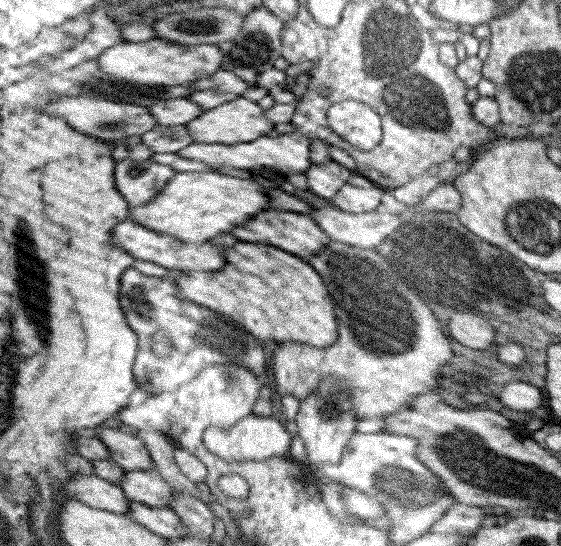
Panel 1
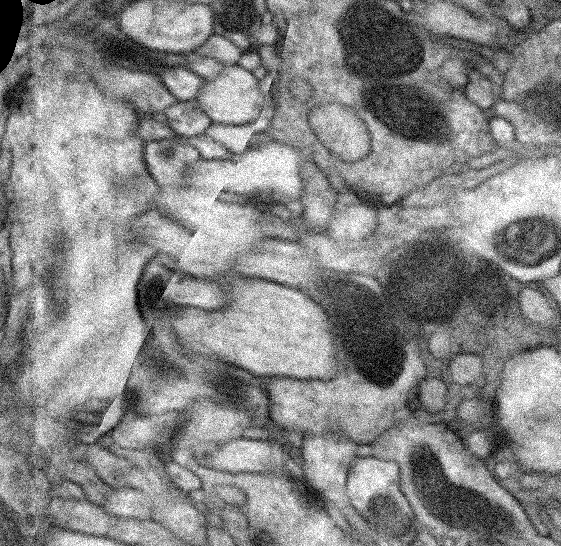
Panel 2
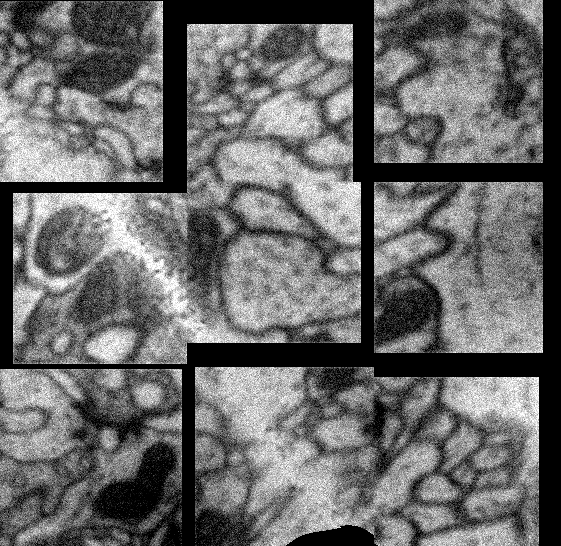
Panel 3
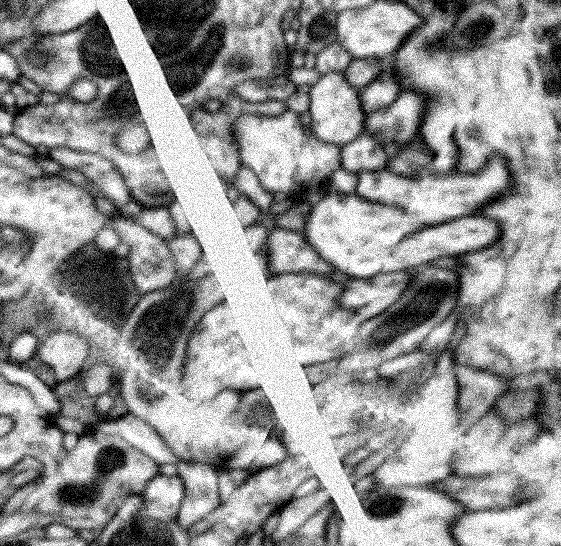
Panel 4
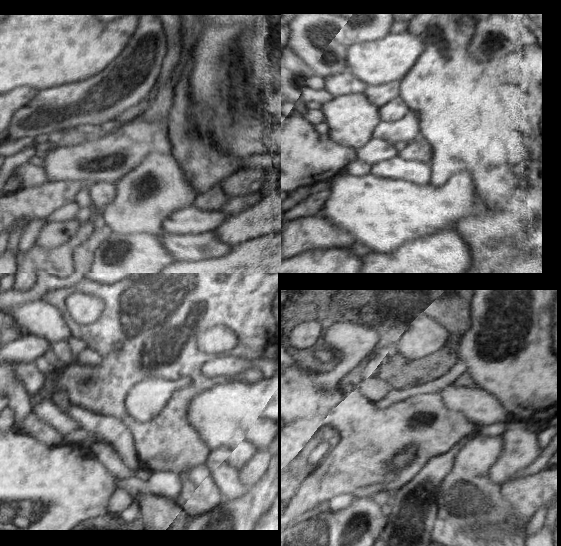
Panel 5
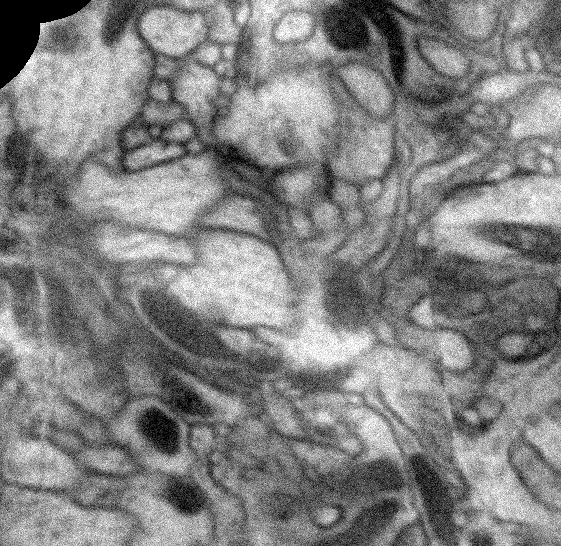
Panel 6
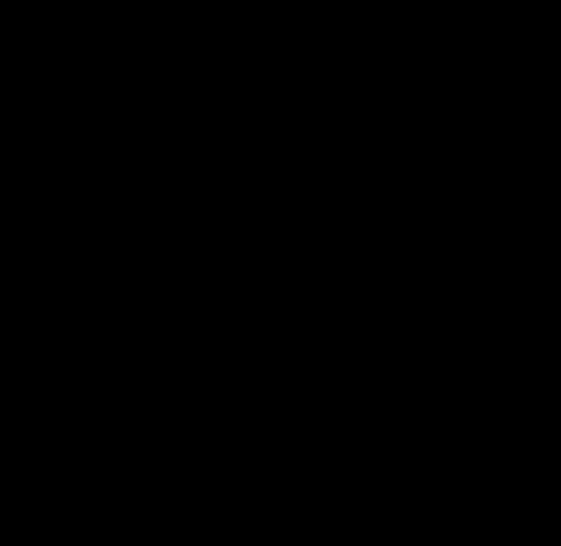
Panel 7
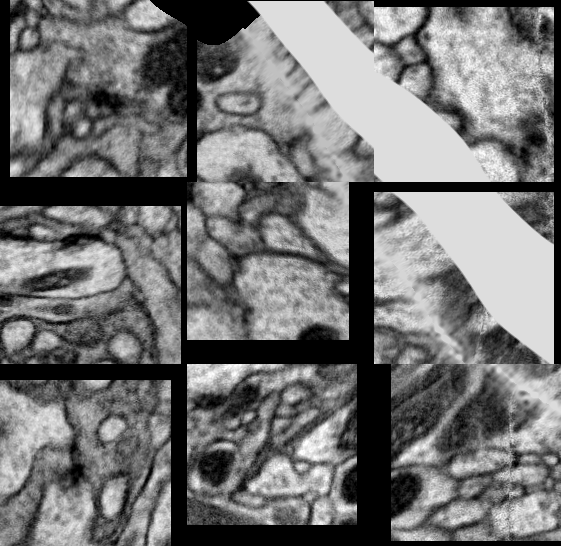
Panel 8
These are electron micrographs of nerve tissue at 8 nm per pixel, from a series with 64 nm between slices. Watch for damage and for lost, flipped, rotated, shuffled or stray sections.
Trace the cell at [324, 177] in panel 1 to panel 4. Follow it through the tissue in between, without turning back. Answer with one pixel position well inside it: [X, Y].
[244, 215]

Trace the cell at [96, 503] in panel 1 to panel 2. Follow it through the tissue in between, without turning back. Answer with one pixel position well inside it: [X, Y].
[84, 517]

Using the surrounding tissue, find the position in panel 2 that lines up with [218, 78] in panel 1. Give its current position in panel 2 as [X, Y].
[212, 44]

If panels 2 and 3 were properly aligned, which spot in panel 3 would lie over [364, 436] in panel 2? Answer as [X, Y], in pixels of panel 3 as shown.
[233, 442]

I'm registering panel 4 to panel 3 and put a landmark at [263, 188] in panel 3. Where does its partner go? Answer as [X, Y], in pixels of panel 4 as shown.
[281, 230]

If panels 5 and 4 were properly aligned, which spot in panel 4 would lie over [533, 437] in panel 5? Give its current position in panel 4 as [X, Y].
[213, 482]

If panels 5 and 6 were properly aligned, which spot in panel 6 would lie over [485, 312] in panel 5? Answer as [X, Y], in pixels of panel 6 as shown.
[367, 293]

